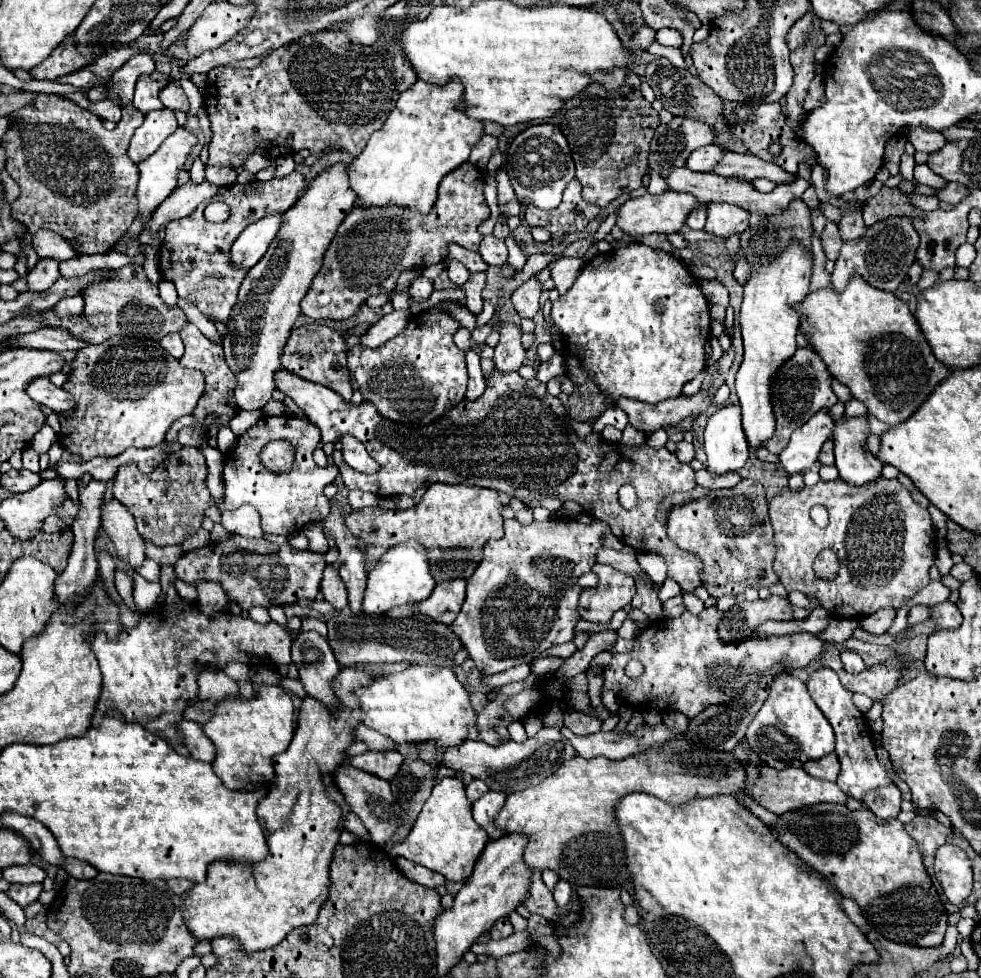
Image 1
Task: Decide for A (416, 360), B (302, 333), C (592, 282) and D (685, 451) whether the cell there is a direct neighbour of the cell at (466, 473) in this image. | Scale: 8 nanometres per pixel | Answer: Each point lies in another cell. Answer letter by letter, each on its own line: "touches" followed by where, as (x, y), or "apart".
A: touches (406, 423)
B: touches (317, 383)
C: touches (569, 416)
D: touches (679, 460)

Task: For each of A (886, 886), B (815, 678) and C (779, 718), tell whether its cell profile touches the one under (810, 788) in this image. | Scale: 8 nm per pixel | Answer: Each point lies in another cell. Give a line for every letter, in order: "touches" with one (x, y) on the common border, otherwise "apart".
A: touches (812, 805)
B: touches (840, 788)
C: touches (783, 768)

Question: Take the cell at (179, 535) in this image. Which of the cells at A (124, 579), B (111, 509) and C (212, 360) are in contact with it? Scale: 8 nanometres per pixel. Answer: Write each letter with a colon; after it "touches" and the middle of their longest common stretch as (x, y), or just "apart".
A: apart
B: touches (131, 515)
C: touches (191, 446)

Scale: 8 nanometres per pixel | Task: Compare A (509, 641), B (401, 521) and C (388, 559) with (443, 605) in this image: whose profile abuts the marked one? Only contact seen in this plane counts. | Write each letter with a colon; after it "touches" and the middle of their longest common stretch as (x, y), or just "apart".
A: touches (462, 603)
B: touches (451, 579)
C: touches (411, 602)

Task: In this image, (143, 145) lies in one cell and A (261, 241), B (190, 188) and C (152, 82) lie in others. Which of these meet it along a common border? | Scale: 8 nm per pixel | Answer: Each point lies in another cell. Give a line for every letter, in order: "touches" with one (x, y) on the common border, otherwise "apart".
A: apart
B: apart
C: touches (155, 110)

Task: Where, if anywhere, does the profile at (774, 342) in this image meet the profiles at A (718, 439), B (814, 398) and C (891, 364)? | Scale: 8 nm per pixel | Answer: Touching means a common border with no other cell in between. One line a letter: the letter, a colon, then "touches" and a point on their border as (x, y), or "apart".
A: touches (742, 428)
B: touches (770, 398)
C: touches (796, 311)

